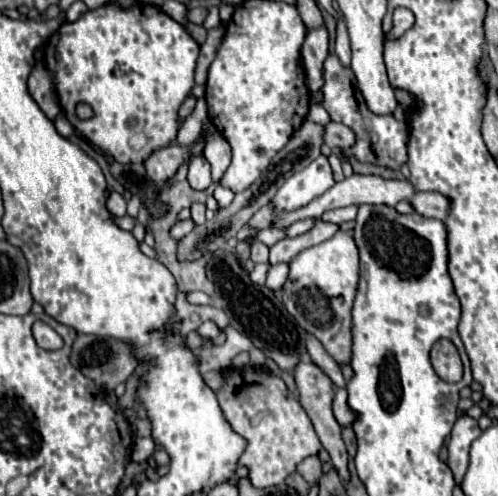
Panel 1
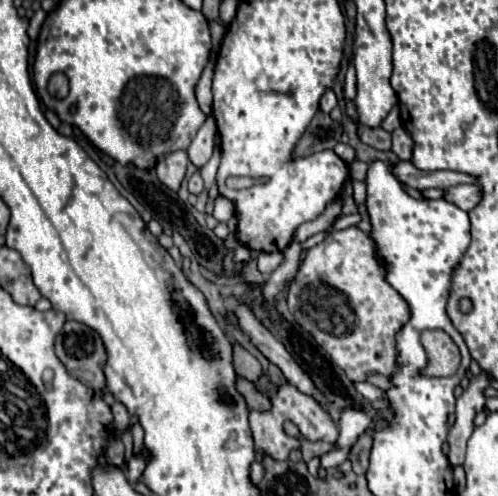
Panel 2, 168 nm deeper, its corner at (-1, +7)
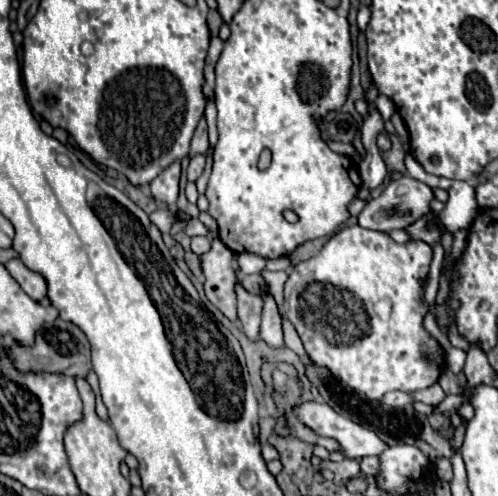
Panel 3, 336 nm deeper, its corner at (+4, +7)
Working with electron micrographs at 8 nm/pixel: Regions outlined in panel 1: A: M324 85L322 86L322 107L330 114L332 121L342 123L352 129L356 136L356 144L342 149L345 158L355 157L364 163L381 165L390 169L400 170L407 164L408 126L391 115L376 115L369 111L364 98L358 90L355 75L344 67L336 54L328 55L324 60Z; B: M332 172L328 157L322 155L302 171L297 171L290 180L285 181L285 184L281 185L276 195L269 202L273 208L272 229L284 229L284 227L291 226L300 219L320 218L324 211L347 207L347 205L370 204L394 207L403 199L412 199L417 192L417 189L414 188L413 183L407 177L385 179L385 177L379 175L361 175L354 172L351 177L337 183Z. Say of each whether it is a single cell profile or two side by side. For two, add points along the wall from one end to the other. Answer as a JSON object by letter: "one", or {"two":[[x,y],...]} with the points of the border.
{"A":"one","B":{"two":[[336,183],[307,204],[295,210],[281,211],[273,216]]}}

